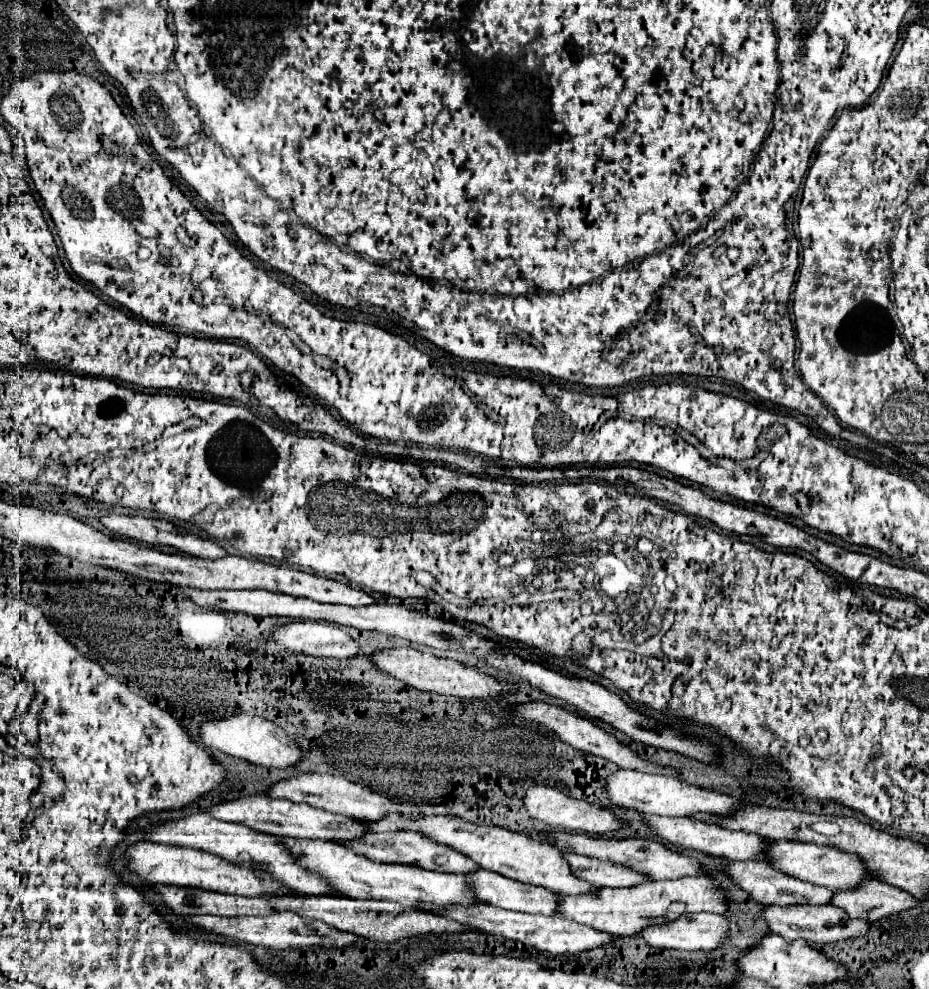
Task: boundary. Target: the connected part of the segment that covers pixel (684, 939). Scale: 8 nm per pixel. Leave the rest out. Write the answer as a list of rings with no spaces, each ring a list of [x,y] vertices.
[[[701,912],[643,928],[641,936],[649,946],[655,948],[713,950],[723,942],[727,930],[729,926],[723,916]]]

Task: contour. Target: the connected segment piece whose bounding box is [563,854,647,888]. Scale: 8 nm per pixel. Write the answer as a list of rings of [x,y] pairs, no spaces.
[[[565,854],[563,856],[571,868],[571,874],[579,880],[585,880],[595,886],[609,886],[609,888],[625,888],[625,886],[635,886],[645,882],[647,878],[639,876],[639,872],[633,872],[629,868],[623,868],[621,864],[613,862],[601,862],[595,858],[587,856],[577,856],[577,854]]]

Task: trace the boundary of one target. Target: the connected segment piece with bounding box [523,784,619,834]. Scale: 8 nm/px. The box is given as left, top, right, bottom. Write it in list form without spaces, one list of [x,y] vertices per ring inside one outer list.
[[[531,786],[527,788],[525,792],[525,798],[523,798],[523,806],[525,810],[531,814],[531,818],[535,820],[541,820],[553,828],[563,828],[567,832],[587,832],[587,834],[603,834],[603,832],[609,832],[609,830],[615,830],[619,826],[617,818],[603,810],[601,806],[597,804],[589,804],[585,800],[577,800],[577,798],[571,798],[563,792],[559,792],[557,788],[551,788],[551,786]]]

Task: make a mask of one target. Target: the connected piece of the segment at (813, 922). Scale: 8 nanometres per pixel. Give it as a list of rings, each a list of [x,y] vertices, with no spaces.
[[[801,904],[801,906],[765,906],[763,908],[763,920],[767,928],[771,928],[775,934],[785,936],[785,940],[807,940],[807,942],[837,942],[845,938],[857,938],[867,932],[869,922],[867,920],[851,920],[841,908],[831,904]]]

